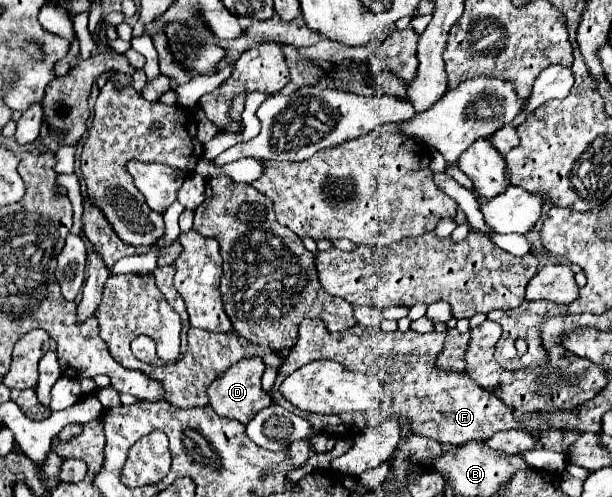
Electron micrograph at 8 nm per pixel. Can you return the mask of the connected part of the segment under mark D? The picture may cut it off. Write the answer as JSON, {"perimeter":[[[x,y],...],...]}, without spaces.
{"perimeter":[[[246,357],[240,363],[232,365],[222,377],[218,377],[210,389],[210,407],[216,411],[216,415],[220,417],[228,417],[228,419],[236,419],[240,423],[248,423],[258,411],[262,411],[264,407],[272,405],[272,399],[262,391],[260,387],[260,377],[264,373],[264,363],[258,357]]]}

